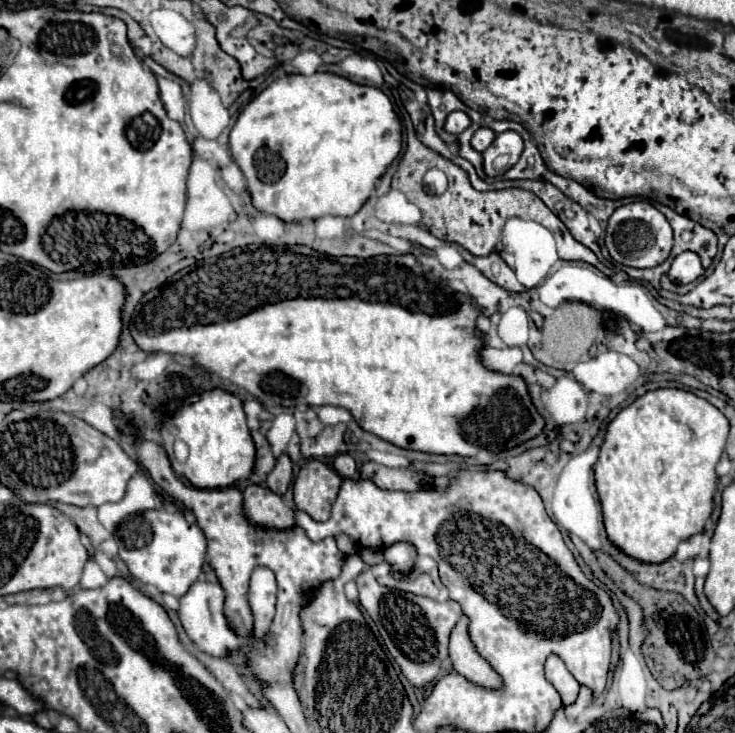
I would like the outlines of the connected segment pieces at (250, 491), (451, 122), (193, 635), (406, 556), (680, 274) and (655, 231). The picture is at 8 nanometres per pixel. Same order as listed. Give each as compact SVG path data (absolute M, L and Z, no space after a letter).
M249 485L243 491L243 503L251 523L273 529L289 529L295 525L295 515L271 489L265 489L261 485Z
M453 111L445 121L445 131L449 133L463 133L471 125L471 119L463 111Z
M193 583L191 589L179 599L179 619L181 619L181 625L185 629L185 633L189 635L189 639L199 647L199 650L209 653L209 655L215 657L226 658L235 649L247 645L249 641L239 637L231 625L227 623L225 619L225 613L223 613L223 601L225 601L225 593L221 589L219 583Z
M395 543L391 547L387 547L383 551L383 557L385 561L389 563L391 571L395 575L399 575L401 579L405 579L413 569L415 569L415 557L417 557L417 551L415 551L415 545L411 543Z
M683 251L681 255L675 257L675 261L669 269L669 279L675 283L693 283L703 273L705 271L701 267L699 255L693 251Z
M643 201L627 203L627 205L621 205L609 217L605 245L611 253L611 257L621 265L629 265L629 267L637 267L637 269L655 267L655 265L661 265L671 253L673 229L671 229L667 217L661 211L657 211L651 203L643 203Z

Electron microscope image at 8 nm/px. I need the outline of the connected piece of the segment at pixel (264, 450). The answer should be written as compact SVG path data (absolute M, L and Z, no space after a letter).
M253 431L251 437L253 437L253 443L255 443L255 469L253 469L253 473L267 475L275 465L275 457L271 453L271 447L259 431Z

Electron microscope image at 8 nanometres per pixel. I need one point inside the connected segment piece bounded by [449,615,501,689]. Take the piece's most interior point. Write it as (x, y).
(467, 662)

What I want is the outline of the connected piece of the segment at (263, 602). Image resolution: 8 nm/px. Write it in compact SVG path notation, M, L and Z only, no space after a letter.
M255 569L249 587L249 603L255 617L253 639L263 639L275 615L275 575L271 569Z

